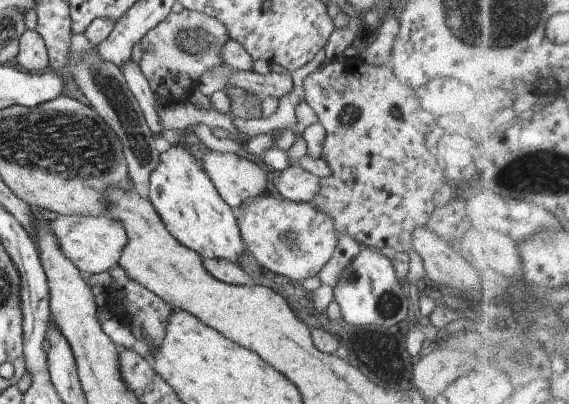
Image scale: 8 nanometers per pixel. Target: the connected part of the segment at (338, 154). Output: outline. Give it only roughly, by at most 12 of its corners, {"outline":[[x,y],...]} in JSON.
{"outline":[[324,59],[309,203],[339,234],[407,252],[449,179],[433,117],[391,68]]}

